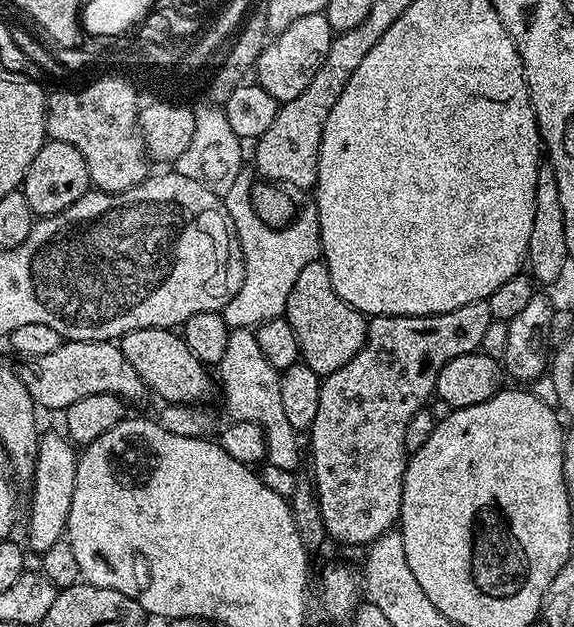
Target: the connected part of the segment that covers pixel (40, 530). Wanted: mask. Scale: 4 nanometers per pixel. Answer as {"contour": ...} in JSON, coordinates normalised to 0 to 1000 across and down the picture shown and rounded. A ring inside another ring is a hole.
{"contour":[[[101,689],[71,691],[59,738],[59,764],[51,774],[52,874],[61,884],[82,880],[91,871],[98,871],[101,861],[113,856],[118,813],[125,813],[125,788],[132,781],[138,722],[122,697]]]}

